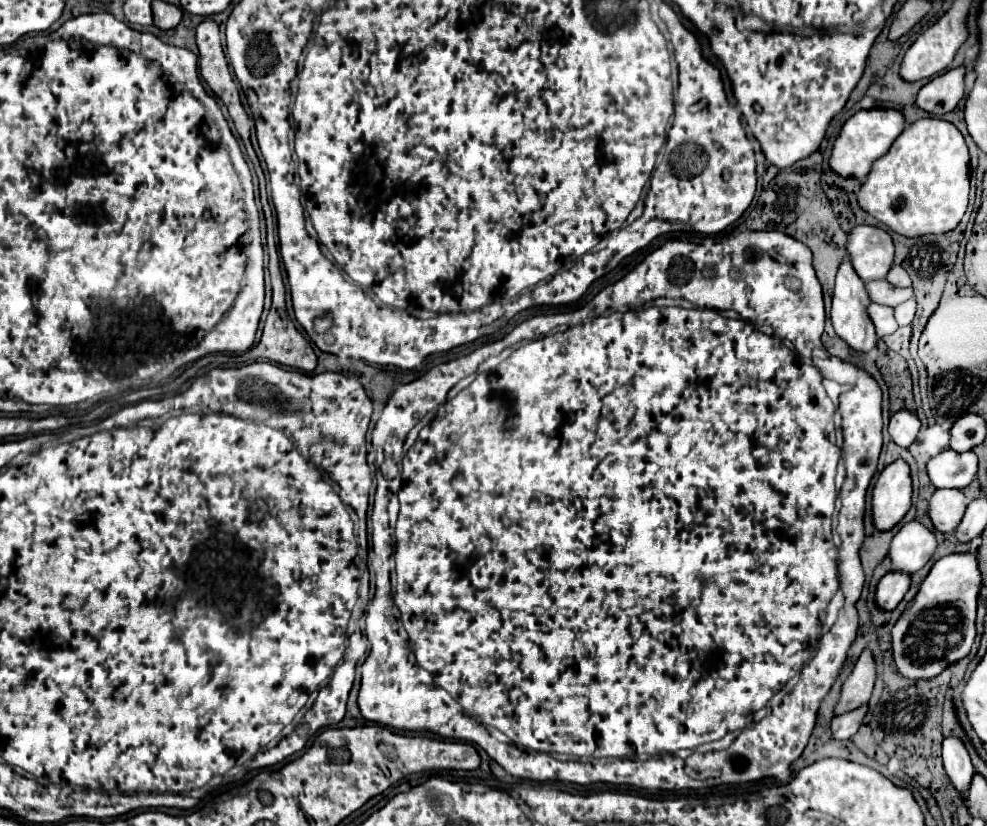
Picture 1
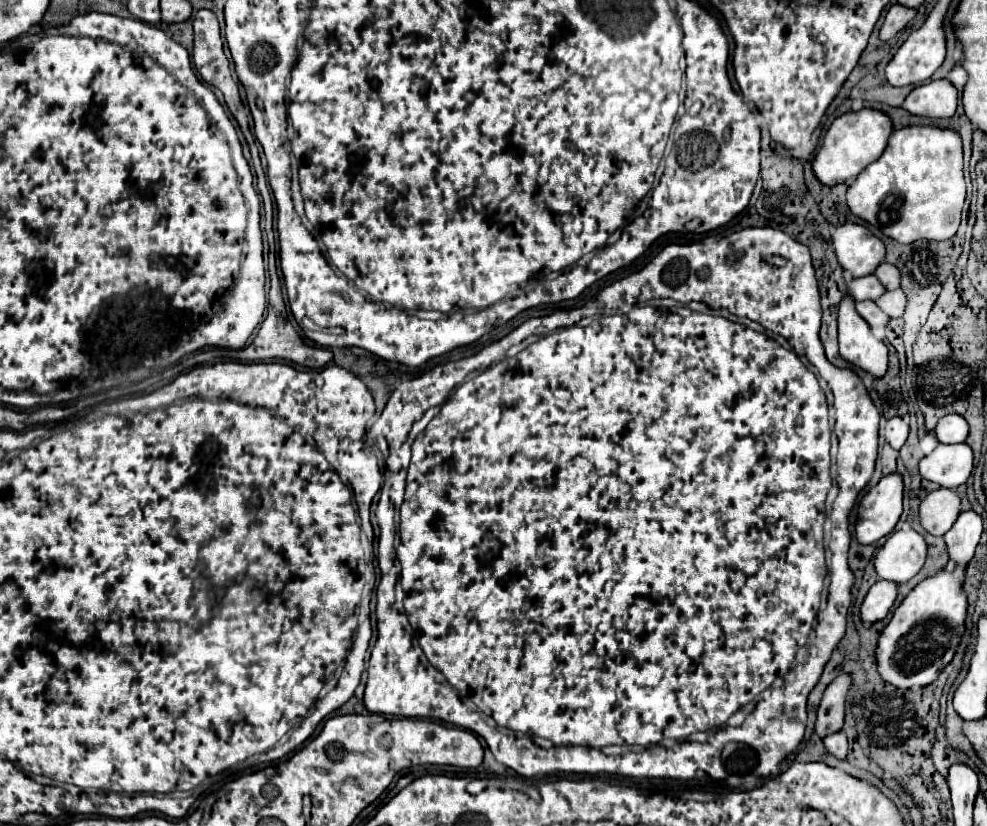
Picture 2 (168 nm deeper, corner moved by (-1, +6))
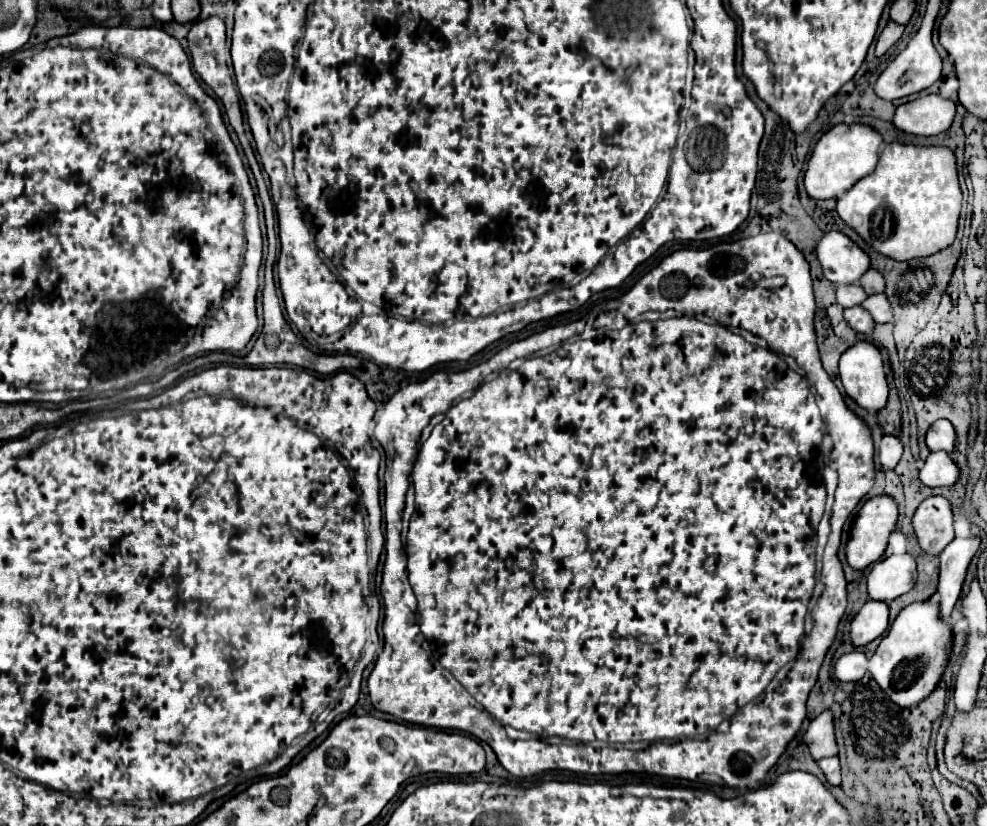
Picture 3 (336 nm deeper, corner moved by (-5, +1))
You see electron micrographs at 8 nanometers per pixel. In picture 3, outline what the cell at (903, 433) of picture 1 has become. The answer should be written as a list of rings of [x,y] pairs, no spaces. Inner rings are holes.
[[[884,435],[882,437],[882,443],[880,443],[880,453],[878,453],[878,459],[880,459],[882,469],[884,471],[894,469],[896,463],[900,461],[900,455],[902,455],[902,443],[898,441],[898,437]]]

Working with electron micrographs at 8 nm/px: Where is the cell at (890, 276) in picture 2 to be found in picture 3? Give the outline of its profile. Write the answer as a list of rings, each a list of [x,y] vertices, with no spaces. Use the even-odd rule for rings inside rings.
[[[868,269],[862,277],[860,277],[860,287],[868,293],[868,295],[874,295],[874,293],[884,293],[884,277],[874,271],[874,269]]]

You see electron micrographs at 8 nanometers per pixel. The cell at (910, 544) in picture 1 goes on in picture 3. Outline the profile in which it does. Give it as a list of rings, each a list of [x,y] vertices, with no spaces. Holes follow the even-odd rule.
[[[908,553],[890,555],[872,565],[868,573],[868,597],[872,601],[892,603],[896,597],[908,593],[916,581],[916,559]]]

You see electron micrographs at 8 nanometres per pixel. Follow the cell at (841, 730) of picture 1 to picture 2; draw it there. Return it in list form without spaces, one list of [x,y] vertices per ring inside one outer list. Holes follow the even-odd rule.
[[[844,730],[836,732],[836,734],[830,734],[828,738],[824,738],[824,746],[830,754],[838,756],[838,758],[844,758],[846,752],[848,752],[848,738],[844,734]]]

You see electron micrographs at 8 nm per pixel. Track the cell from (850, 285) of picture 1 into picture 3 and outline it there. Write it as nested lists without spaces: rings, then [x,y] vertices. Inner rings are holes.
[[[858,341],[840,357],[840,379],[846,395],[866,411],[882,411],[888,401],[888,383],[882,355],[876,345]]]

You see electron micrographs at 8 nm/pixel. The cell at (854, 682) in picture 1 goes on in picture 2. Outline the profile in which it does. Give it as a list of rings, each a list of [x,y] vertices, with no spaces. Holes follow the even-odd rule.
[[[852,674],[838,676],[824,692],[824,698],[818,708],[816,732],[824,738],[832,732],[838,732],[844,724],[844,706],[848,690],[852,688]]]

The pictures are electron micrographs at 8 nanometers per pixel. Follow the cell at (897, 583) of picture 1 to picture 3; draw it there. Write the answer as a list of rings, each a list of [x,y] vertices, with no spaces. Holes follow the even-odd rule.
[[[868,601],[850,623],[850,639],[854,647],[864,647],[878,639],[888,627],[888,605],[882,601]]]

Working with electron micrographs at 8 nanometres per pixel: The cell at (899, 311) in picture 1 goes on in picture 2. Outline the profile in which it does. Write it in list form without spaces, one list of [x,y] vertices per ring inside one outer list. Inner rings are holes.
[[[898,288],[898,290],[890,290],[886,294],[882,294],[876,304],[890,316],[890,318],[900,318],[906,310],[906,298],[904,298],[904,292]]]

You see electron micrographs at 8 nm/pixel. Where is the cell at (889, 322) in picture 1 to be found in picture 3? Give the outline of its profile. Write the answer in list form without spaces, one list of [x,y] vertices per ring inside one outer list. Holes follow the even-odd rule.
[[[862,307],[844,309],[844,321],[846,321],[856,333],[862,333],[862,335],[870,335],[870,333],[872,333],[872,327],[874,327],[872,317],[870,317],[868,311],[864,311]]]

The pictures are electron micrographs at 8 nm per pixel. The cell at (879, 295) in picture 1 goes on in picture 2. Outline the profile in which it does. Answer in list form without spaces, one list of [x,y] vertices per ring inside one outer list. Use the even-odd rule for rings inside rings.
[[[868,274],[862,278],[852,278],[848,282],[848,292],[856,302],[860,302],[860,300],[876,300],[886,290],[884,290],[884,286],[880,286],[880,282],[874,274]]]

